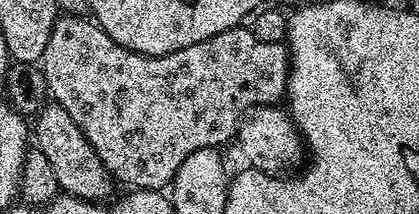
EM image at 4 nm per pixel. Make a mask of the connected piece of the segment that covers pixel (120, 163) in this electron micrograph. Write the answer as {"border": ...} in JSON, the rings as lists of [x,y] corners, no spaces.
{"border":[[[60,16],[55,21],[53,32],[49,32],[49,44],[45,44],[41,69],[47,81],[50,97],[61,108],[65,108],[69,112],[69,116],[73,116],[77,128],[81,128],[81,132],[89,140],[89,144],[93,144],[97,156],[101,156],[101,160],[112,178],[119,182],[120,180],[128,182],[126,185],[136,190],[162,191],[164,188],[170,187],[171,181],[175,179],[177,168],[181,168],[181,164],[185,164],[185,160],[190,154],[210,146],[223,148],[230,138],[232,141],[238,135],[239,123],[243,121],[248,111],[257,106],[270,106],[278,103],[280,101],[278,98],[282,99],[286,95],[287,78],[291,75],[291,56],[283,42],[265,44],[261,40],[257,40],[257,36],[253,36],[253,32],[249,28],[226,30],[209,40],[189,44],[189,48],[181,48],[177,52],[165,56],[149,56],[148,54],[138,54],[117,44],[99,27],[98,22],[90,17]]]}

